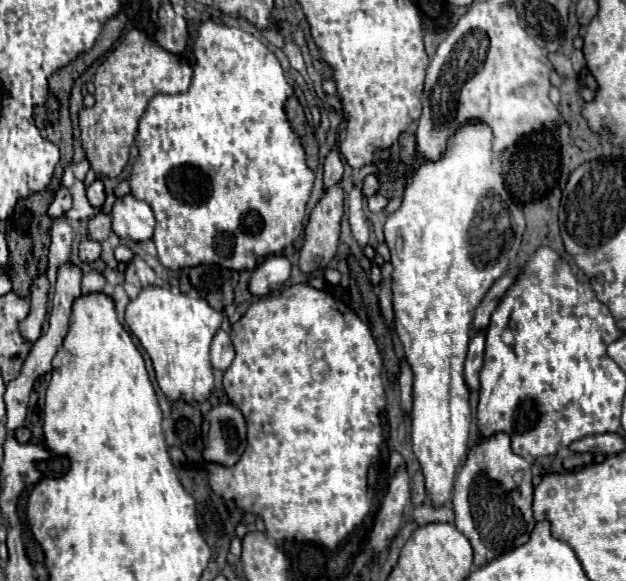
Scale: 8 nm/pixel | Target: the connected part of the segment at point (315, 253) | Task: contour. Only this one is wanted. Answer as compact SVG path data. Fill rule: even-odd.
M332 186L326 190L322 200L310 214L308 226L304 230L304 246L300 250L300 270L310 274L314 270L324 270L338 248L340 220L344 214L344 190Z

